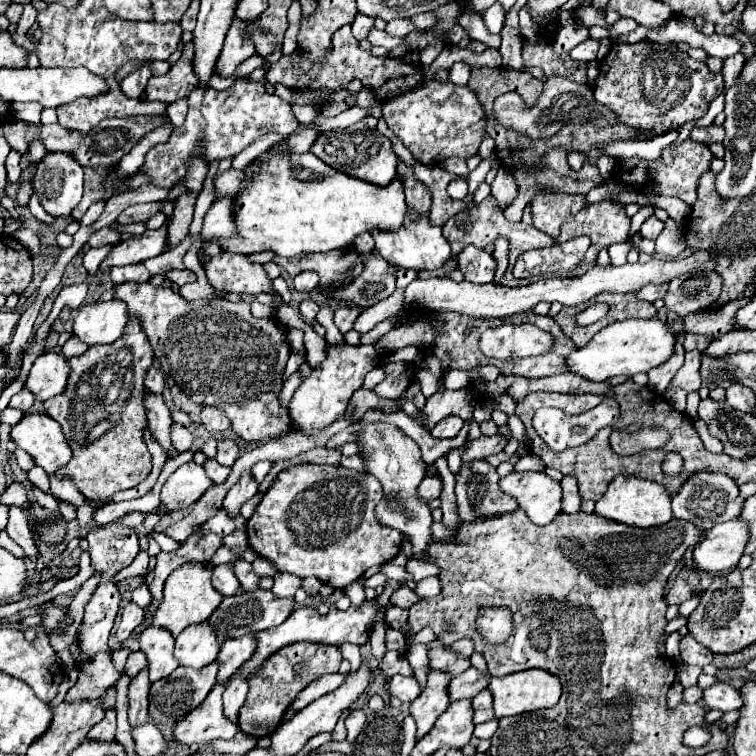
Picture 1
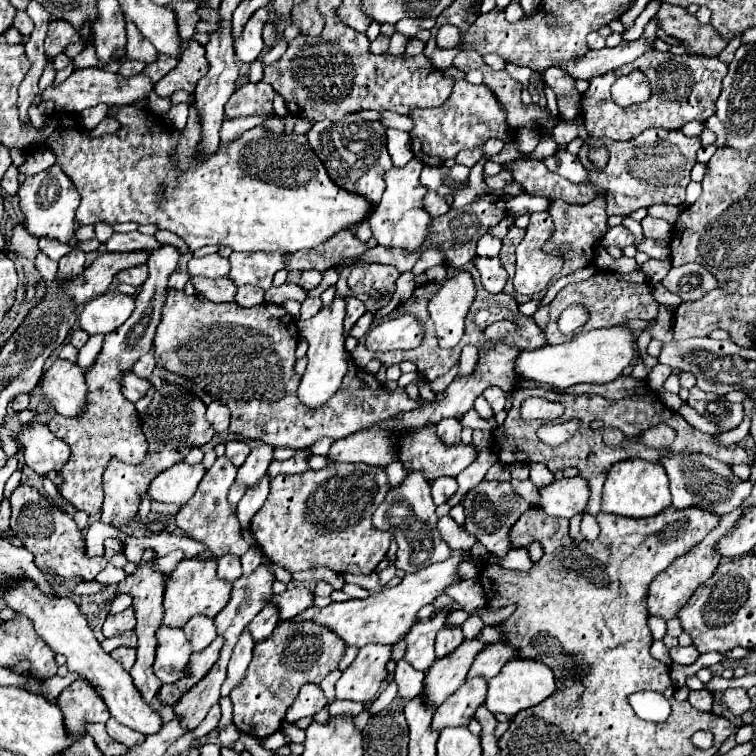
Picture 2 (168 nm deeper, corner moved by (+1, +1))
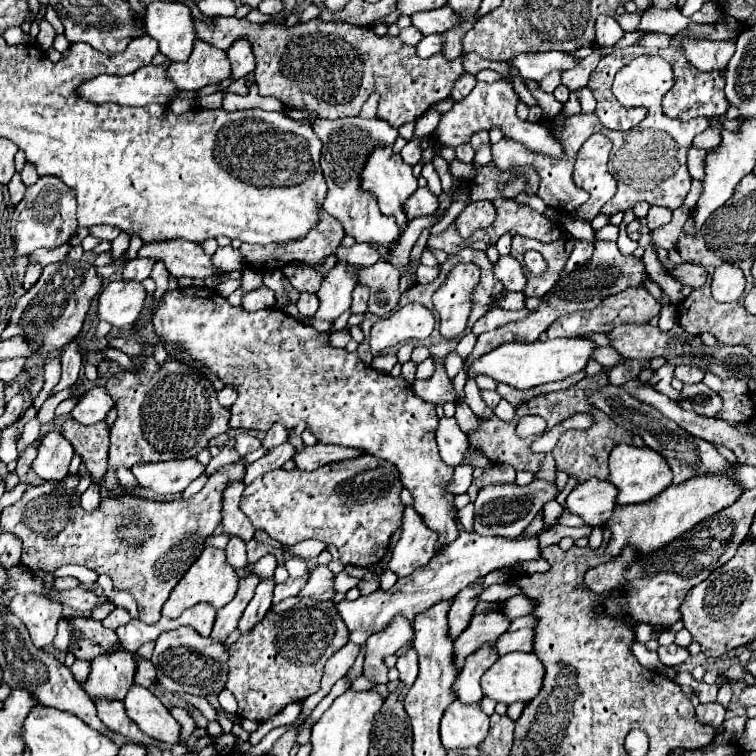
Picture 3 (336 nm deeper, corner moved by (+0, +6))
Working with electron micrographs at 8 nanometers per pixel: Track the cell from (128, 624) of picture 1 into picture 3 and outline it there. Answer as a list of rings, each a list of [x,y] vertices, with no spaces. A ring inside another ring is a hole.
[[[117,607],[117,609],[111,611],[111,613],[109,613],[101,623],[103,623],[103,627],[117,631],[121,625],[127,625],[129,621],[131,621],[131,615],[129,615],[123,607]]]

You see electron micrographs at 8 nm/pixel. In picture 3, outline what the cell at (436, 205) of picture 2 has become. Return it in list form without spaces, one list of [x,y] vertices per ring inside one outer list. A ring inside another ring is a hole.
[[[419,187],[407,201],[405,201],[405,213],[409,213],[409,221],[423,217],[423,215],[433,215],[437,211],[437,195],[429,191],[429,187]]]

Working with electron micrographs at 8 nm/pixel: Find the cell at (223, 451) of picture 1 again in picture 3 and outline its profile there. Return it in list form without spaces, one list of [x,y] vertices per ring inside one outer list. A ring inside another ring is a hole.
[[[239,433],[235,437],[235,441],[237,441],[235,449],[241,453],[241,457],[245,457],[247,453],[251,453],[251,451],[255,451],[255,449],[261,447],[261,441],[257,437],[253,437],[251,433]]]

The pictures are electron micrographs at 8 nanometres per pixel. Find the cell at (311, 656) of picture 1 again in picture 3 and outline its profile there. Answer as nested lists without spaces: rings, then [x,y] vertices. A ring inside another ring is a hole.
[[[289,597],[269,609],[265,621],[253,627],[249,637],[239,637],[231,647],[227,689],[239,703],[237,715],[267,721],[283,707],[305,701],[319,689],[325,661],[349,641],[349,631],[333,601]]]

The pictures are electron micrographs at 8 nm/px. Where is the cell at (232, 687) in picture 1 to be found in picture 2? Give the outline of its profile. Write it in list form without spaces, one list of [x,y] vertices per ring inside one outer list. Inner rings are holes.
[[[242,632],[228,664],[228,676],[224,680],[224,686],[221,687],[221,697],[227,697],[232,692],[232,688],[236,688],[244,680],[244,674],[252,660],[252,648],[254,648],[252,636],[248,632]]]

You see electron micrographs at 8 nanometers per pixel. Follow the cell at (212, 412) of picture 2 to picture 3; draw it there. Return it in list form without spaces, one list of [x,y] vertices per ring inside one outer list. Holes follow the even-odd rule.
[[[225,385],[221,391],[219,391],[219,401],[223,407],[231,407],[237,399],[237,389],[233,389],[231,385]]]

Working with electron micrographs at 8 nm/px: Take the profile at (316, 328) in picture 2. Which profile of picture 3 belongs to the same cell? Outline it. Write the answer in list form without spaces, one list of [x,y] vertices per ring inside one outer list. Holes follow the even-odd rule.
[[[337,263],[321,283],[321,289],[317,291],[319,297],[319,311],[315,313],[315,319],[327,319],[335,321],[343,311],[351,307],[351,291],[357,285],[357,277],[345,269],[343,263]]]

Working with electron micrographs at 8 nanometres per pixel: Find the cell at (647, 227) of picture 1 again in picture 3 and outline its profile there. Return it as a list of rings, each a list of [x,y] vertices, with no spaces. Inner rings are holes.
[[[651,207],[647,213],[647,227],[653,231],[657,227],[663,227],[671,221],[671,211],[665,207]]]

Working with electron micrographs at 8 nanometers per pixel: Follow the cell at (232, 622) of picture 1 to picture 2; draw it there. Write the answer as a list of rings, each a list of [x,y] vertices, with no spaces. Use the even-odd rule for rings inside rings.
[[[296,586],[294,590],[274,594],[268,602],[272,602],[272,606],[276,606],[280,610],[280,620],[290,620],[296,614],[300,614],[302,610],[306,610],[308,606],[312,606],[314,594],[312,594],[312,590],[308,590],[304,586]]]

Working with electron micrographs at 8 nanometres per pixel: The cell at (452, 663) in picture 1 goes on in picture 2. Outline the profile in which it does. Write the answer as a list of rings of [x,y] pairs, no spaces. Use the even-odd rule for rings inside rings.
[[[442,628],[436,636],[436,656],[444,658],[464,642],[462,628]]]

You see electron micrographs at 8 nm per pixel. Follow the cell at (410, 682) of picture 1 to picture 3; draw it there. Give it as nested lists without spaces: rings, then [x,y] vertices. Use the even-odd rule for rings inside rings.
[[[413,647],[407,649],[405,655],[397,657],[397,671],[399,671],[399,679],[407,685],[413,685],[415,677],[417,677],[417,653]]]

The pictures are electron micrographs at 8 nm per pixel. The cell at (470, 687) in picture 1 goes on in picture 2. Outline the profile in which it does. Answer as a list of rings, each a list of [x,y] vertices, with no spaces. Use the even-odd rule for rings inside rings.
[[[488,644],[476,658],[474,658],[474,664],[466,676],[468,678],[484,678],[484,680],[490,680],[494,678],[500,668],[512,658],[512,648],[508,644]]]

